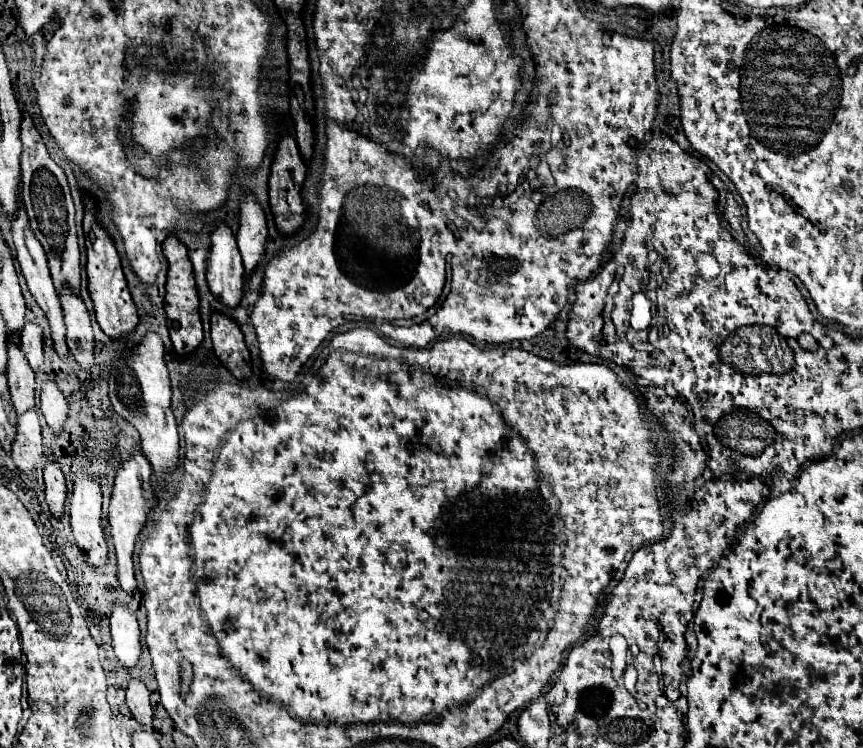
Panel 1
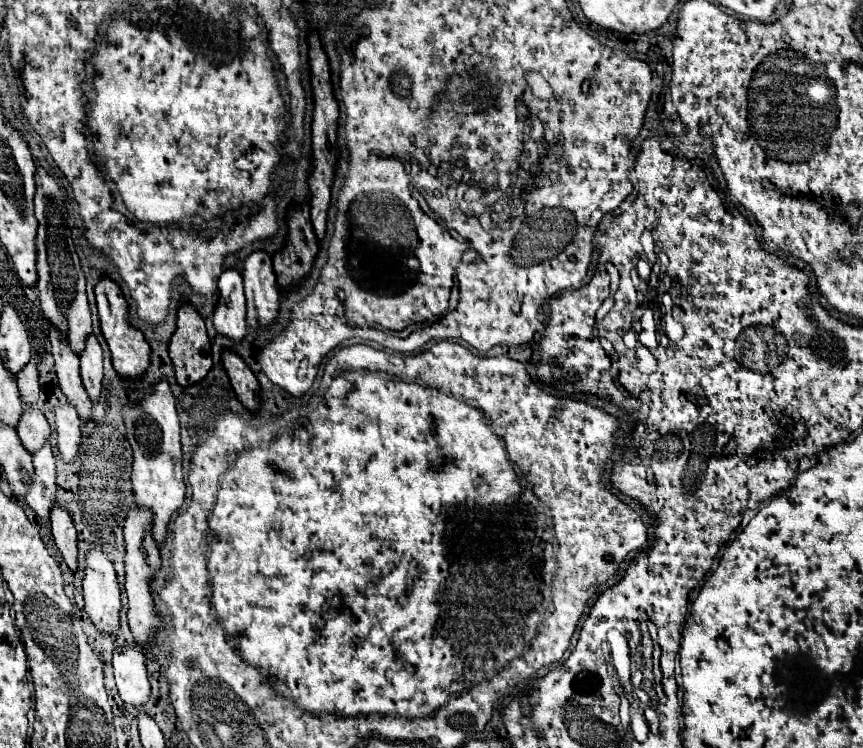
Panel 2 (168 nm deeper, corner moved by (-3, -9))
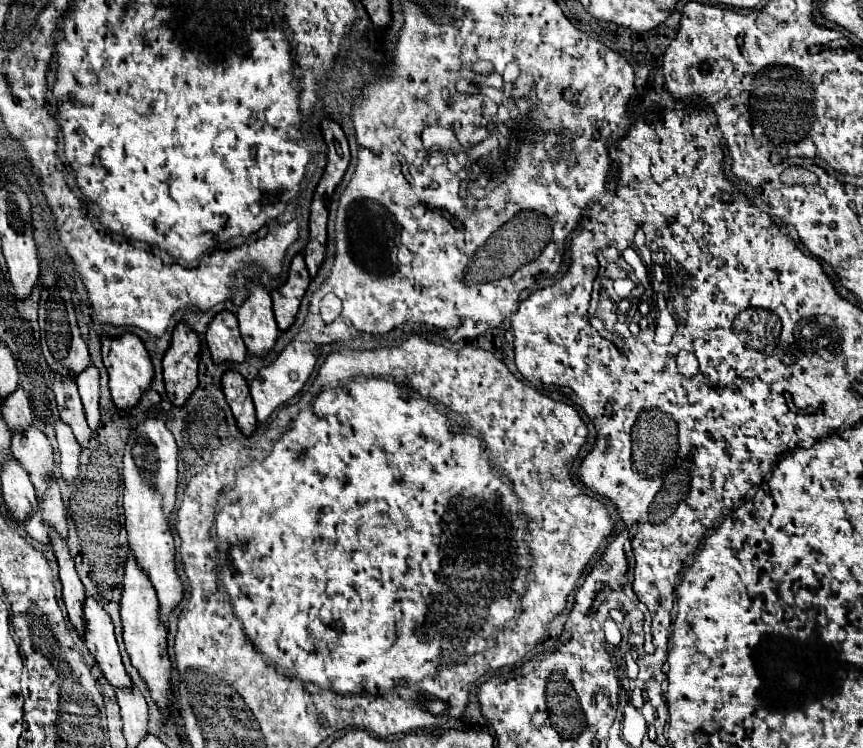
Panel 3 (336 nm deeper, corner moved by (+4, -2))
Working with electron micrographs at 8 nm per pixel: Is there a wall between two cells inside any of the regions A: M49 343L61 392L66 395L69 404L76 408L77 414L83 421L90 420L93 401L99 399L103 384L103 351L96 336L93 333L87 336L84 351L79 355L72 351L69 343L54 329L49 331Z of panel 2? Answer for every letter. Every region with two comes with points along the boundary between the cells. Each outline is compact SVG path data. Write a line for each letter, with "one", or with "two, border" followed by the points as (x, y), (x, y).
A: two, border (79, 355), (80, 379), (87, 395), (92, 401)

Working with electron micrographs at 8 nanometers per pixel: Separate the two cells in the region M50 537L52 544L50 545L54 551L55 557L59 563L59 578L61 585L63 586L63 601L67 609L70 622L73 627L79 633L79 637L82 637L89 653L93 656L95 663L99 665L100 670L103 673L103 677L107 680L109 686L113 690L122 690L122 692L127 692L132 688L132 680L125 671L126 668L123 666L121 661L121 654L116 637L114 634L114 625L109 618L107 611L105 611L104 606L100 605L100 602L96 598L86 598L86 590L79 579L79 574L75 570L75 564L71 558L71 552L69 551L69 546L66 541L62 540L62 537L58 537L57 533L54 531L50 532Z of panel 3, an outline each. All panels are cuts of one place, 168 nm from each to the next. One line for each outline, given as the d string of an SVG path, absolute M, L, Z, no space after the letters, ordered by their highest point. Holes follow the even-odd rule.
M54 531L50 532L52 544L50 545L54 551L55 557L59 563L59 578L63 586L63 601L67 609L70 622L79 633L79 637L84 638L86 631L84 619L84 606L86 601L86 590L79 579L79 574L75 570L75 564L71 558L71 552L66 541L62 537L58 537Z
M86 598L83 616L86 625L83 640L103 677L113 690L129 691L133 686L132 680L121 661L114 625L104 606L96 598Z

